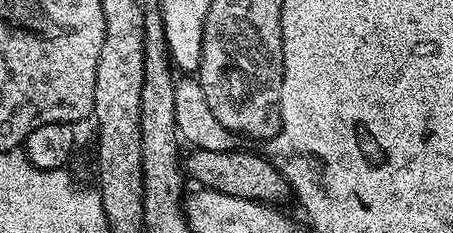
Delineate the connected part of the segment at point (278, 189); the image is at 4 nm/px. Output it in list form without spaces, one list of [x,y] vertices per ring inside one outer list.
[[[195,148],[184,157],[184,173],[201,188],[215,189],[224,195],[236,195],[240,199],[252,199],[263,203],[278,203],[287,196],[291,196],[292,190],[283,173],[265,156],[258,153],[240,153],[233,151],[208,151]]]

